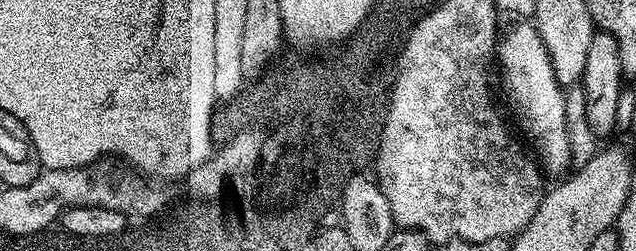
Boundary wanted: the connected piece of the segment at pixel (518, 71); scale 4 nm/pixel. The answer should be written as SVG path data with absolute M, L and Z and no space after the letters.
M517 24L521 25L513 26L508 33L506 30L497 41L497 69L503 72L503 93L520 127L527 132L526 140L535 144L534 152L537 157L539 152L538 160L542 168L548 174L566 174L573 165L569 127L566 126L566 92L564 86L559 84L549 51L534 24Z

